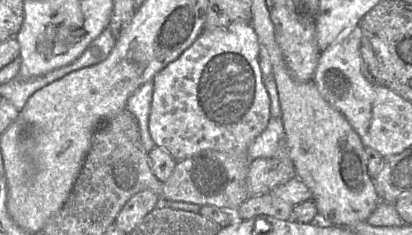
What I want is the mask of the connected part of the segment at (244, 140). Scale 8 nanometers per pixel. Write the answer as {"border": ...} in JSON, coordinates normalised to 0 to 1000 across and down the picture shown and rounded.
{"border":[[[566,94],[546,119],[493,128],[471,183],[456,200],[427,255],[410,268],[371,340],[371,404],[362,485],[362,562],[379,621],[408,647],[427,685],[464,668],[495,638],[522,638],[558,651],[595,651],[607,613],[648,540],[655,477],[655,413],[641,362],[638,319],[629,281],[631,179],[609,94]]]}

